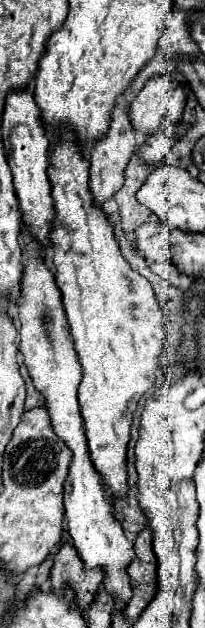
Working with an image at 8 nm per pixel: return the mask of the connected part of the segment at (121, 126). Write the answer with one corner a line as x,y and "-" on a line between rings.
118,103
112,113
112,125
110,125
108,135
102,141
94,143
94,147
88,153
88,157
90,157
90,191
94,197
94,205
98,209
102,209
104,201
112,199
118,193
118,189
124,185
124,169
126,169
134,149
136,149
136,131
130,125
126,109

